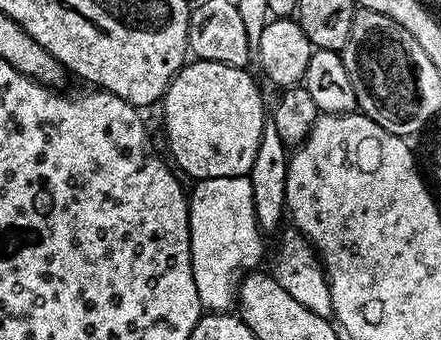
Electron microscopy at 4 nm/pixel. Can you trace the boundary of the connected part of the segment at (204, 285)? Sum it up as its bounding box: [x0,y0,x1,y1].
[188,176,263,312]

